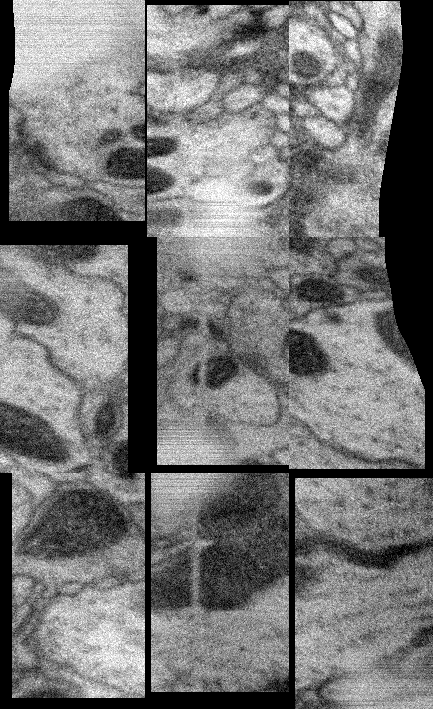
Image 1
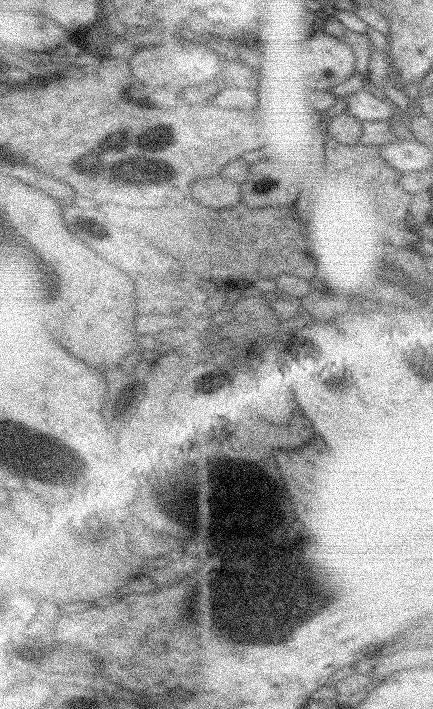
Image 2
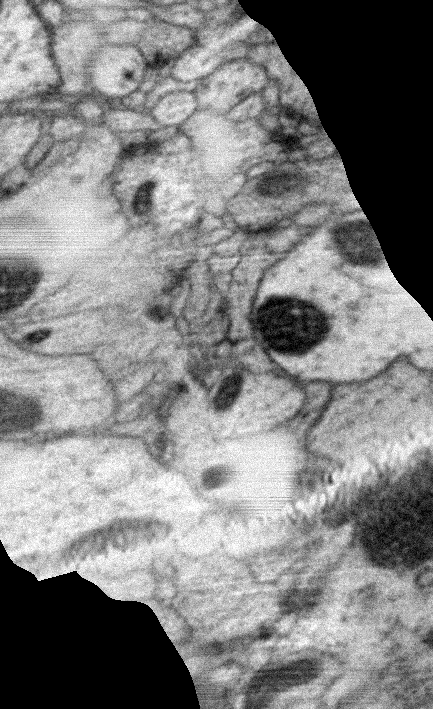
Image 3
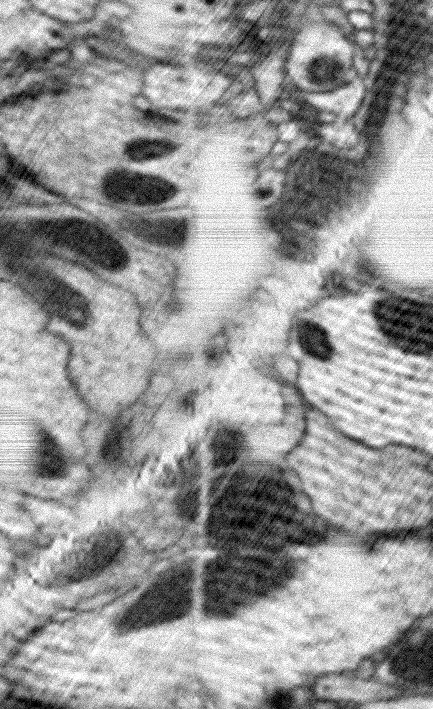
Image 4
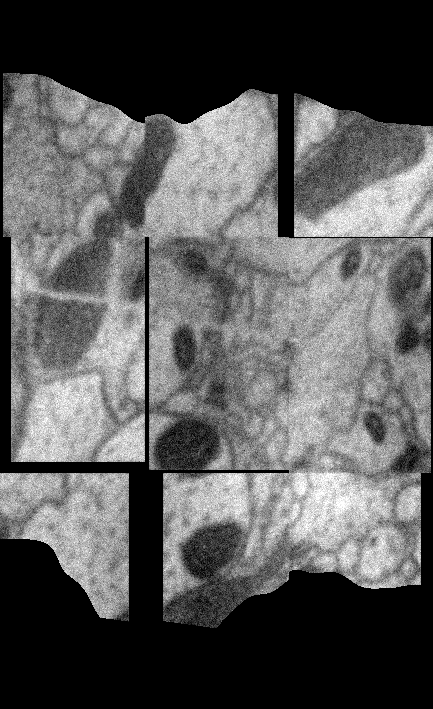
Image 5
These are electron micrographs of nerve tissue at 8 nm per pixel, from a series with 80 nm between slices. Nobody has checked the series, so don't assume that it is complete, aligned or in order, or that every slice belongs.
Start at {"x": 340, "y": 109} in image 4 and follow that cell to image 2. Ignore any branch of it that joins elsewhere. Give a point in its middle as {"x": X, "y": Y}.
{"x": 363, "y": 105}

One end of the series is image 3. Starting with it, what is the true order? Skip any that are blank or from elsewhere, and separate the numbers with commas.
3, 5, 2, 1, 4

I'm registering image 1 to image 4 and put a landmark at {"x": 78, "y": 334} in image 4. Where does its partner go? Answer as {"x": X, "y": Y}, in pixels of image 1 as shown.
{"x": 50, "y": 333}

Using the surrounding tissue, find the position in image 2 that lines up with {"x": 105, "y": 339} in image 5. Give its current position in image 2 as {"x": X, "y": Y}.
{"x": 240, "y": 447}

